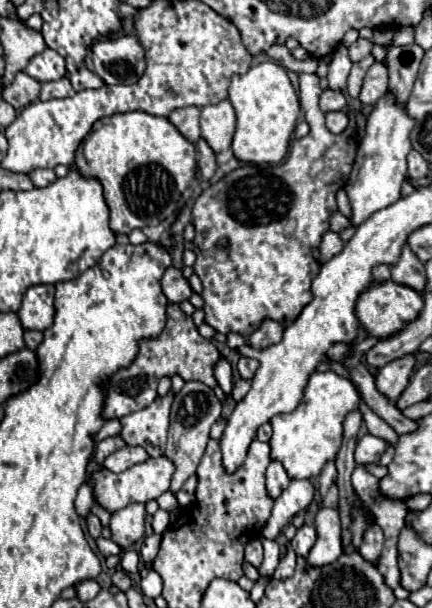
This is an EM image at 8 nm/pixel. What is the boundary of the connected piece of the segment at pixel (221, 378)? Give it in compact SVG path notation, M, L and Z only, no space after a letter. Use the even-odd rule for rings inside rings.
M215 366L215 380L225 394L231 392L231 366Z

